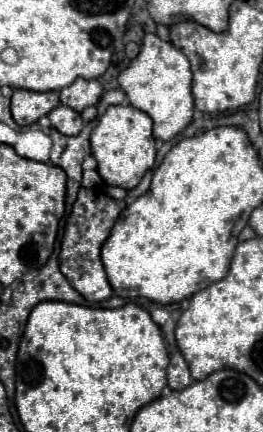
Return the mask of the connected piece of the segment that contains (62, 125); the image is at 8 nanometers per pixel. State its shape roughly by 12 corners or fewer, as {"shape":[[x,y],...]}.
{"shape":[[66,105],[50,111],[54,129],[70,137],[84,125],[80,113]]}

